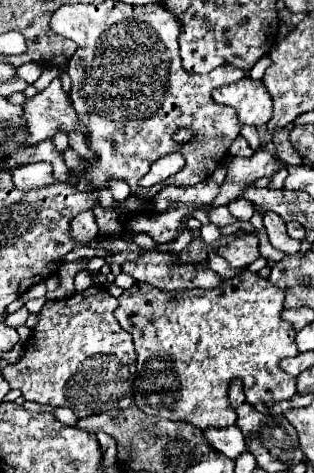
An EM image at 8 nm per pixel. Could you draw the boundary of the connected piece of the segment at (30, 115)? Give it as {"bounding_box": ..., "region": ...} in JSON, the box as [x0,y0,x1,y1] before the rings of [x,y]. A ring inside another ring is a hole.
{"bounding_box":[23,77,87,143],"region":[[[55,77],[47,89],[43,89],[33,99],[27,99],[23,105],[25,121],[29,129],[27,143],[39,143],[43,139],[49,139],[55,135],[57,129],[65,129],[67,133],[73,129],[79,129],[87,135],[87,131],[79,125],[79,119],[75,115],[75,109],[71,107],[69,95],[61,89],[59,77]]]}

